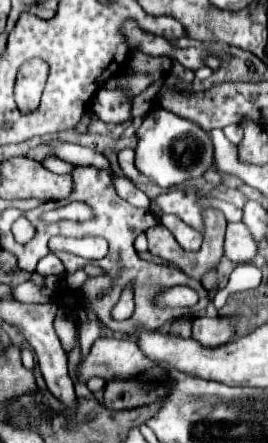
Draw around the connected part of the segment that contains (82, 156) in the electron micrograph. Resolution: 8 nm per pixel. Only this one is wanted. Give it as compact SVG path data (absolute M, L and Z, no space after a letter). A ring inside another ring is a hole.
M50 140L50 142L46 142L46 146L60 160L66 160L66 162L72 162L72 164L90 164L90 166L96 166L96 168L110 168L108 160L100 152L94 152L92 148L70 144L70 142L64 142L64 140Z

